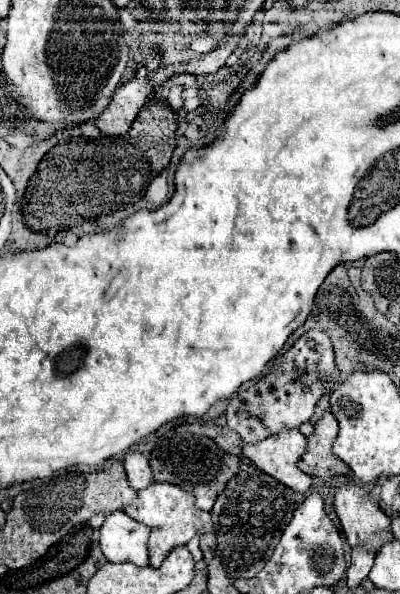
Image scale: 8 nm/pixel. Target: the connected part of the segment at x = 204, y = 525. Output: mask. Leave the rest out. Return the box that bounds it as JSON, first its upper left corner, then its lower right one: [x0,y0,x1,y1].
[124,482,212,568]

